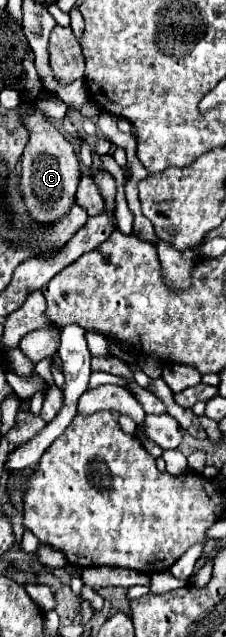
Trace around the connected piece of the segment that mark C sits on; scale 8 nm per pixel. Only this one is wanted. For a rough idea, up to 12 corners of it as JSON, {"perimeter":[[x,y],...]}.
{"perimeter":[[40,112],[26,118],[20,194],[36,224],[76,204],[82,168]]}

